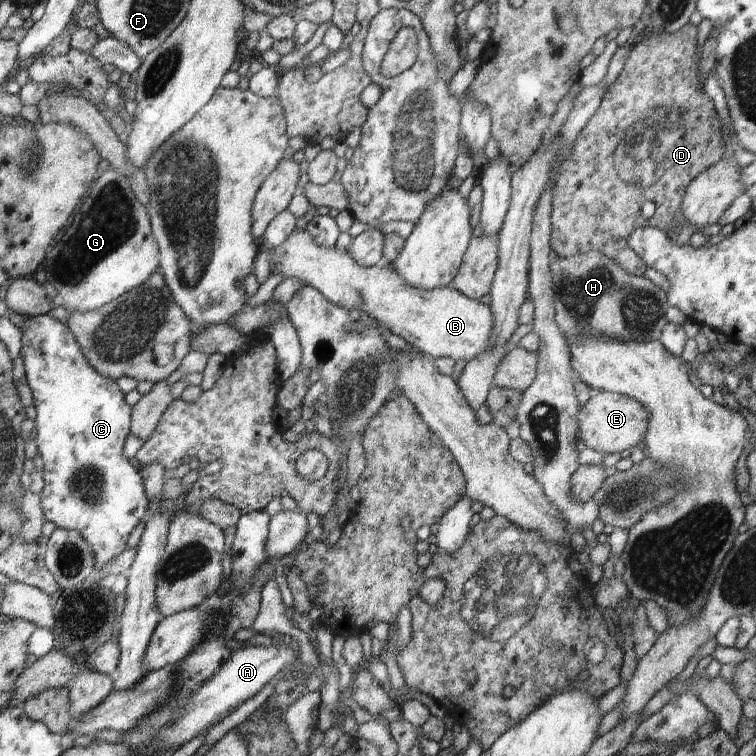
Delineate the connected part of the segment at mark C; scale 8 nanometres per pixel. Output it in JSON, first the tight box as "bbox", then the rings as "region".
{"bbox":[20,315,149,569],"region":[[[47,315],[27,318],[27,326],[20,328],[20,357],[24,361],[37,412],[34,425],[38,436],[34,446],[44,461],[41,476],[45,484],[39,495],[41,506],[49,522],[62,529],[77,531],[91,545],[95,569],[102,569],[127,550],[130,533],[146,517],[149,508],[140,469],[123,454],[126,438],[131,434],[131,407],[126,404],[117,382],[101,376],[88,364],[66,324]]]}

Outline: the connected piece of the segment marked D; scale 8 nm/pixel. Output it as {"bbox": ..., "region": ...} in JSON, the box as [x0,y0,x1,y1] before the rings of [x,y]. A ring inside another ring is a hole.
{"bbox":[550,22,724,277],"region":[[[689,22],[677,32],[665,33],[664,35],[646,34],[644,40],[629,52],[629,56],[625,61],[625,66],[617,80],[611,85],[611,88],[605,92],[605,96],[596,110],[596,113],[589,119],[585,128],[581,130],[580,135],[577,137],[574,149],[571,151],[560,168],[558,176],[555,178],[555,188],[553,189],[553,200],[551,203],[551,238],[550,246],[558,257],[572,257],[578,254],[585,254],[595,251],[604,254],[609,260],[612,260],[620,269],[630,276],[642,277],[647,270],[644,262],[632,251],[628,245],[629,237],[632,232],[643,227],[655,227],[662,230],[670,239],[674,240],[678,245],[686,245],[694,233],[693,227],[682,217],[681,203],[686,191],[686,188],[702,173],[705,172],[710,166],[717,164],[722,160],[724,153],[723,137],[721,134],[721,123],[717,118],[717,111],[713,106],[713,101],[699,88],[698,76],[698,62],[700,55],[696,55],[696,36],[698,26],[694,26]],[[628,182],[640,182],[640,184],[652,184],[648,188],[636,188],[636,186],[626,186]],[[646,202],[652,202],[656,207],[654,216],[649,220],[644,220],[642,216],[642,206]]]}

